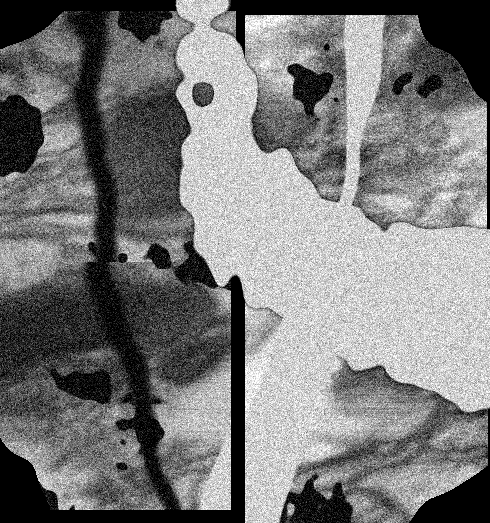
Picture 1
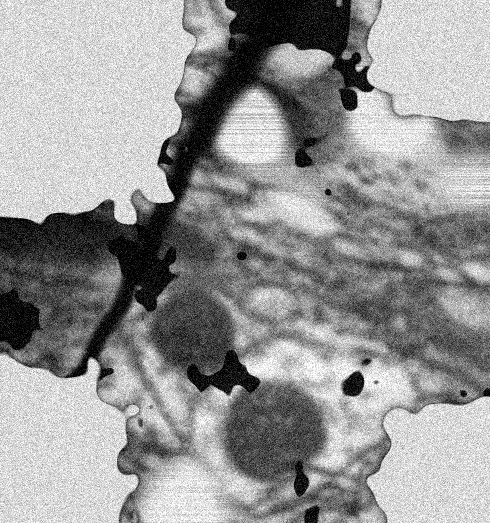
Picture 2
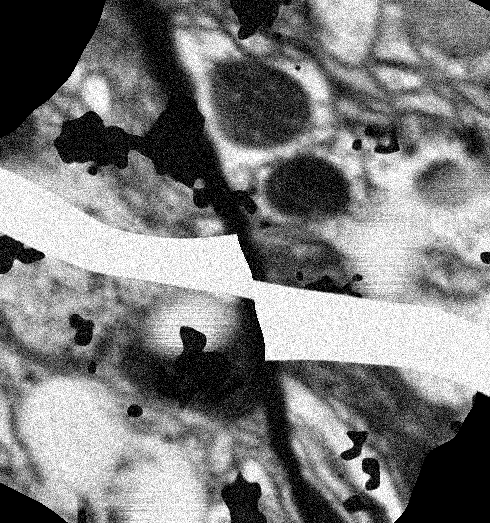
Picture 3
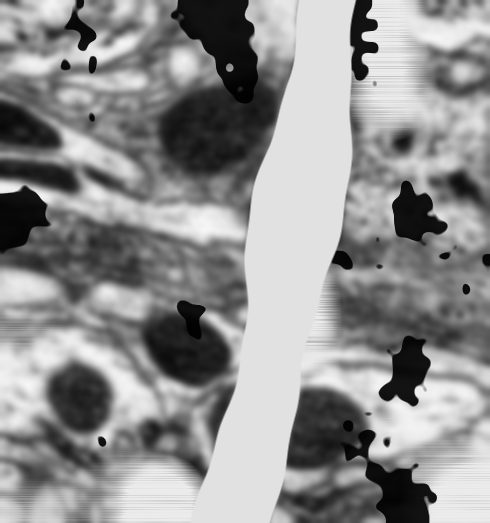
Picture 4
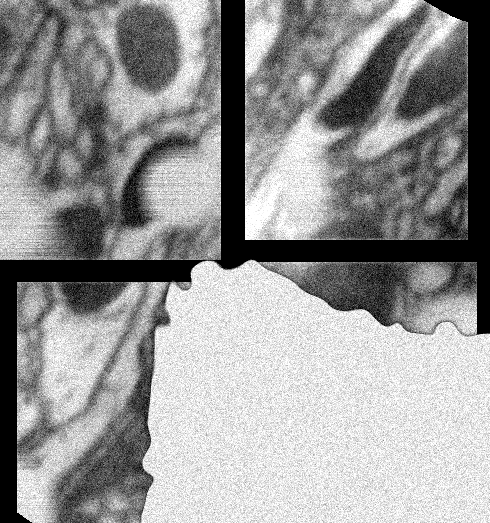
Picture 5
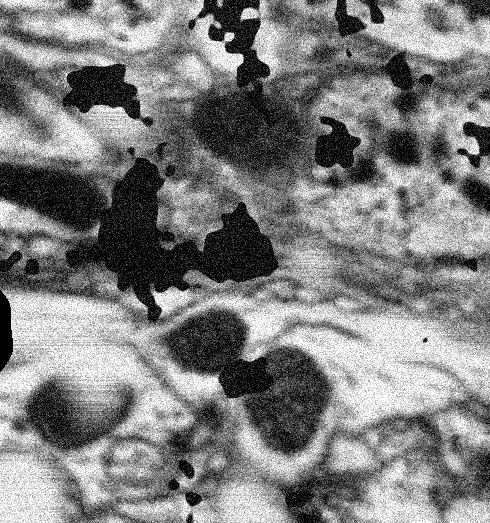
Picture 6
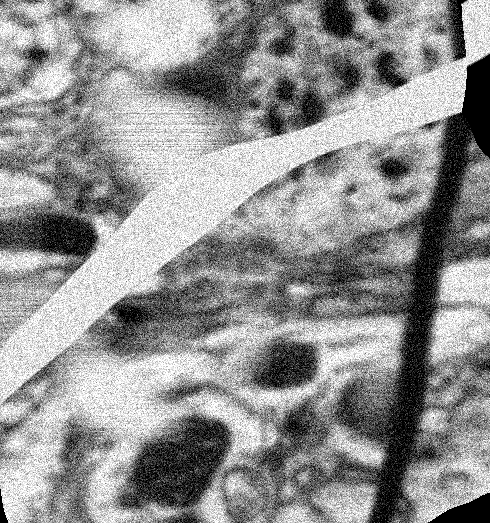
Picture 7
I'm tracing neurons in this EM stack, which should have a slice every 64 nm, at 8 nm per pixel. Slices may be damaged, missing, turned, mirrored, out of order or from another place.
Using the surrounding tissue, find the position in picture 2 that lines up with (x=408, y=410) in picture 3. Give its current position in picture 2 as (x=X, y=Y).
(x=43, y=267)

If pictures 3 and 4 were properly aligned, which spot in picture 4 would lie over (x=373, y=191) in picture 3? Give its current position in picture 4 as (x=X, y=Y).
(x=132, y=363)

